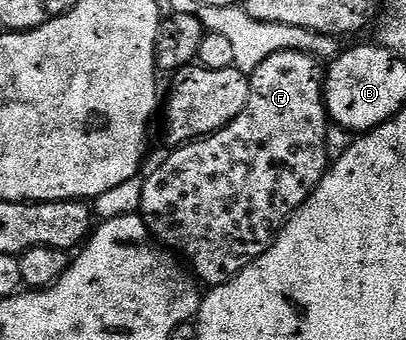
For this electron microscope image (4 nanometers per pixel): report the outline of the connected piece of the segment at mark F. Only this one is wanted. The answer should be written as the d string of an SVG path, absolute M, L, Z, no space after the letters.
M277 52L272 54L272 58L264 61L249 77L250 97L244 111L228 127L221 128L214 135L197 142L175 147L171 151L174 153L147 178L146 185L141 185L142 207L140 215L142 221L148 226L151 236L167 249L178 254L183 252L190 259L191 265L189 264L189 267L192 269L193 275L203 285L206 283L206 286L210 288L219 288L229 280L235 280L249 264L256 263L273 246L275 236L282 231L286 221L306 205L306 199L318 189L320 182L325 178L332 163L332 156L326 153L326 124L328 125L326 81L324 79L324 68L318 64L321 64L319 57L311 56L309 52Z

